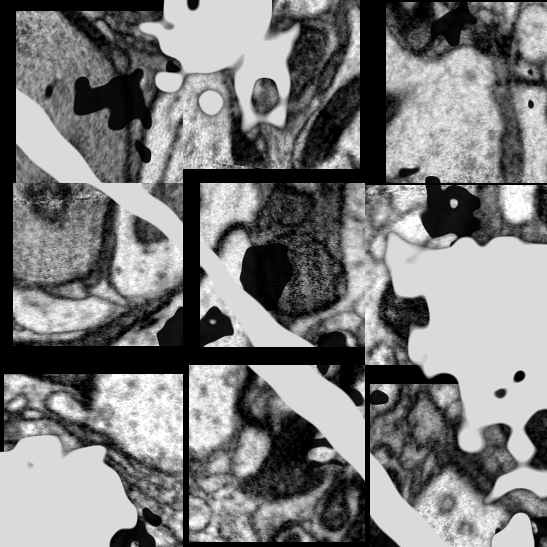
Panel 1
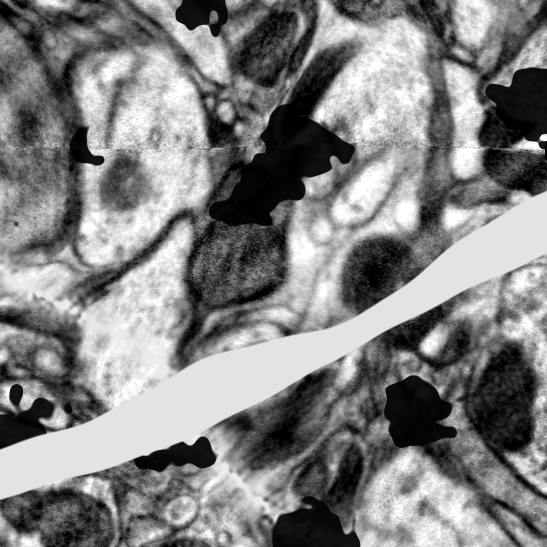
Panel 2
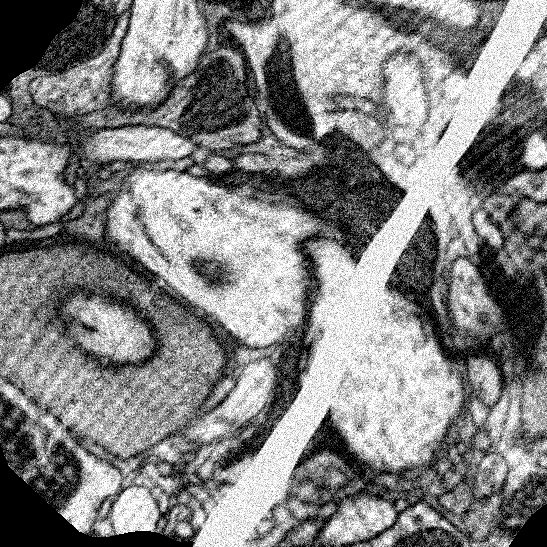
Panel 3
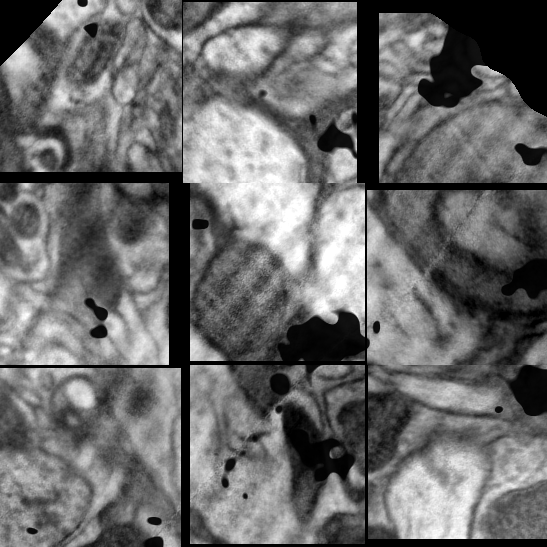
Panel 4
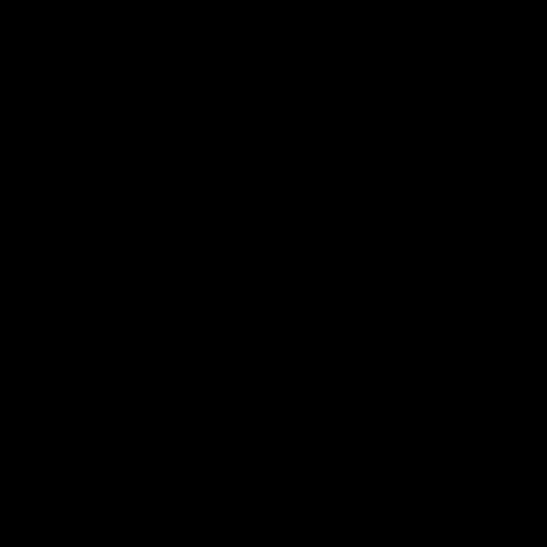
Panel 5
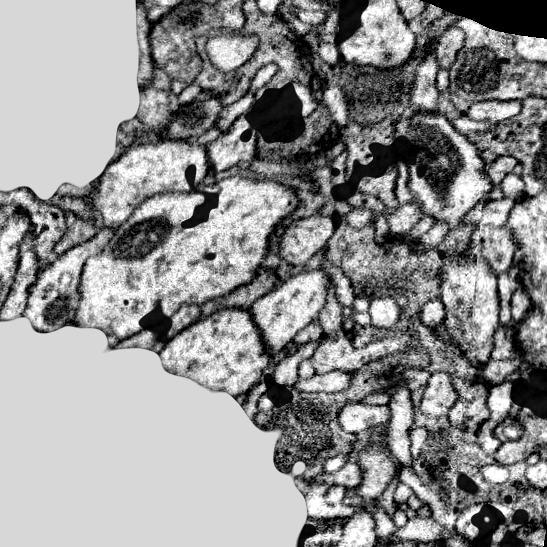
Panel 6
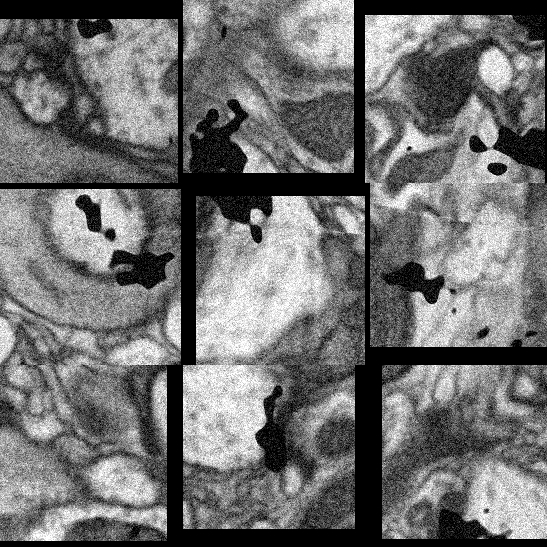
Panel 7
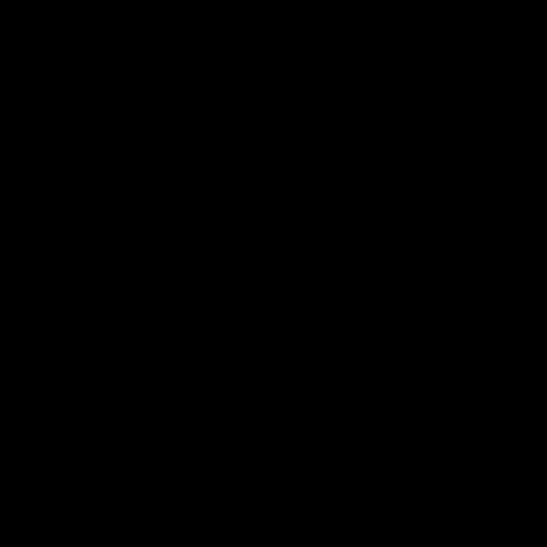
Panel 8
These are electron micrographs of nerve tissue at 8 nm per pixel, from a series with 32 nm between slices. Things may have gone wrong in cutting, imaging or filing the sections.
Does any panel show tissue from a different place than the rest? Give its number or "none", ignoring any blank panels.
6

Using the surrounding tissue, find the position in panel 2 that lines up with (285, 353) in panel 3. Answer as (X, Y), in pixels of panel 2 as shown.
(90, 280)

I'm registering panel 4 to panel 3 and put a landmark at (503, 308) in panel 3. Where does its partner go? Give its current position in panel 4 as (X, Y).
(105, 241)

